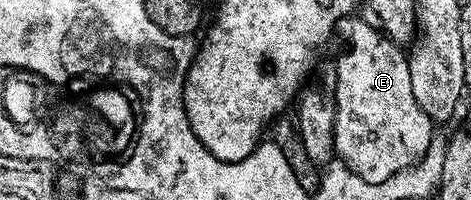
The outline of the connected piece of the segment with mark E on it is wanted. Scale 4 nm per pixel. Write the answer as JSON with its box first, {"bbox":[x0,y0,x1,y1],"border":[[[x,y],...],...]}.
{"bbox":[332,16,434,184],"border":[[[351,16],[342,19],[340,23],[340,34],[343,34],[351,46],[343,52],[338,58],[338,67],[334,70],[334,87],[332,93],[335,98],[335,136],[334,136],[334,153],[339,159],[350,169],[355,171],[362,179],[370,184],[380,184],[384,180],[390,179],[396,172],[406,170],[412,165],[417,165],[419,159],[426,154],[428,147],[434,141],[432,129],[434,129],[433,121],[420,110],[420,105],[417,104],[413,95],[411,77],[409,75],[409,57],[407,51],[403,49],[399,43],[394,42],[386,34],[382,33],[378,27],[374,26],[365,17]]]}

